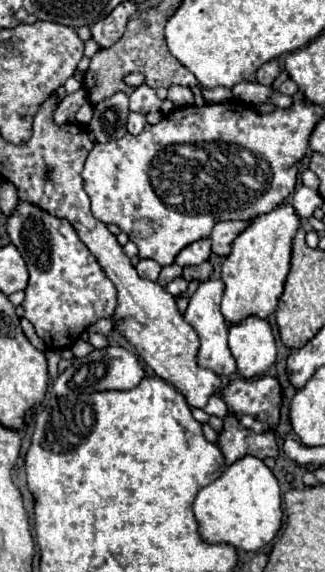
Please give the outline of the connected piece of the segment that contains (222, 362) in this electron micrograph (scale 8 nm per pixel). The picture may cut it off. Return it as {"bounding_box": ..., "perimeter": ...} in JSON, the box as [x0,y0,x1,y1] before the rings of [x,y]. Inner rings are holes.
{"bounding_box":[184,280,236,376],"perimeter":[[[206,280],[198,286],[198,290],[190,296],[190,304],[188,304],[188,310],[184,312],[184,318],[186,322],[198,332],[200,336],[200,352],[198,352],[198,364],[202,368],[210,368],[214,370],[218,376],[230,376],[236,372],[236,362],[230,354],[230,348],[228,348],[228,324],[224,322],[222,314],[220,314],[220,300],[222,300],[222,290],[224,290],[224,284],[222,280]]]}

